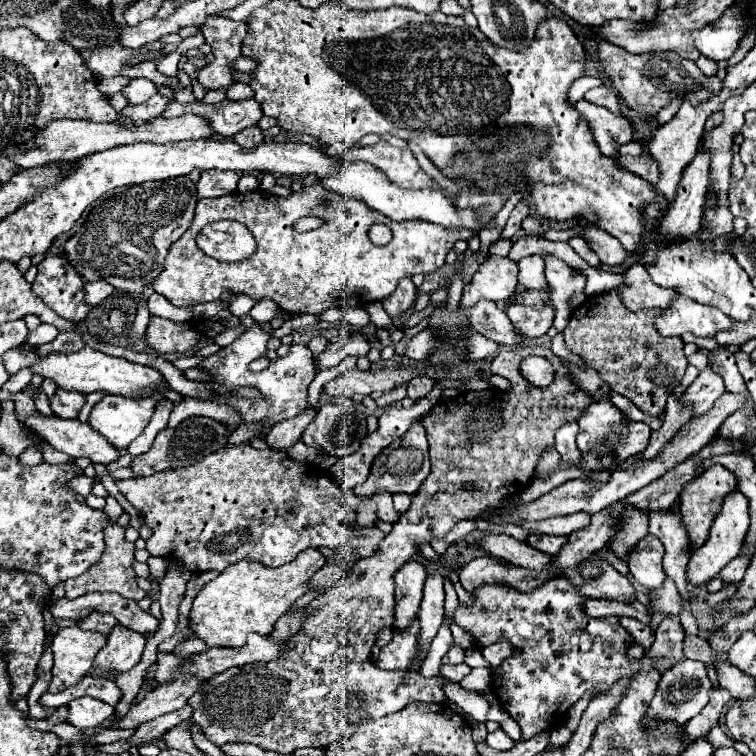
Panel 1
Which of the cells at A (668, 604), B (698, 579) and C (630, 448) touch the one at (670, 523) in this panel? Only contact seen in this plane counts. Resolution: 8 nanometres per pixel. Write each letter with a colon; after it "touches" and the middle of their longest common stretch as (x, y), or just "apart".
A: touches (676, 587)
B: touches (687, 565)
C: apart

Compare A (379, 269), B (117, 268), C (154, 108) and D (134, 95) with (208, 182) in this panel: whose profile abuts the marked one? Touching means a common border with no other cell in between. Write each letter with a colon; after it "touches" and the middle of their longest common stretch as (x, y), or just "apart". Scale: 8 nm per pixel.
A: touches (218, 196)
B: touches (197, 191)
C: apart
D: apart

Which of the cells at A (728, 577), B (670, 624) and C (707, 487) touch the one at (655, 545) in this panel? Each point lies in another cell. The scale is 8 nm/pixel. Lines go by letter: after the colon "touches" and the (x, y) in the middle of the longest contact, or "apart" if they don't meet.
A: apart
B: apart
C: apart

